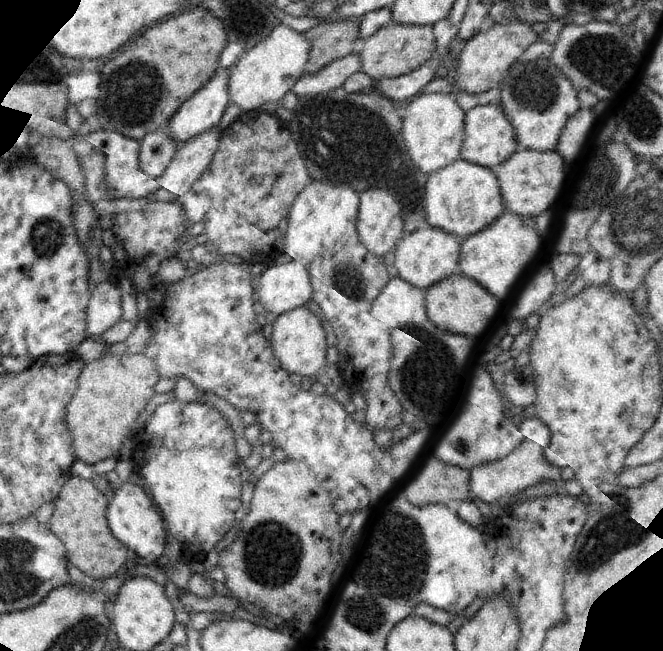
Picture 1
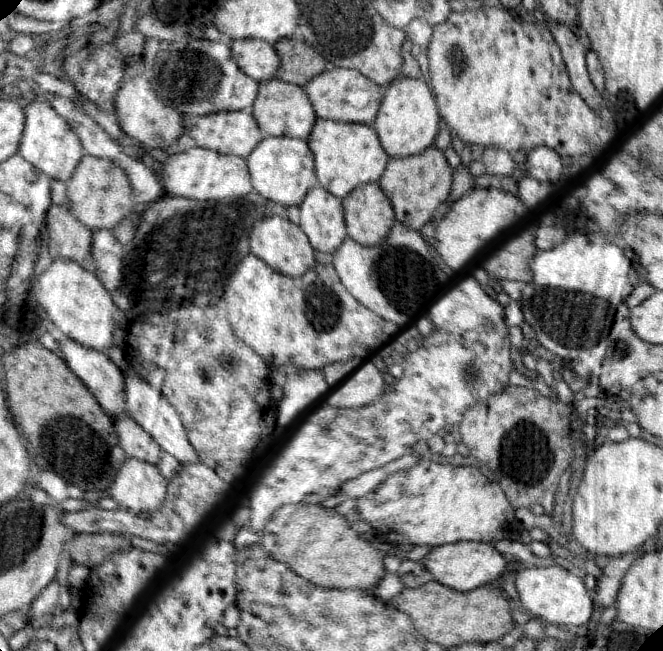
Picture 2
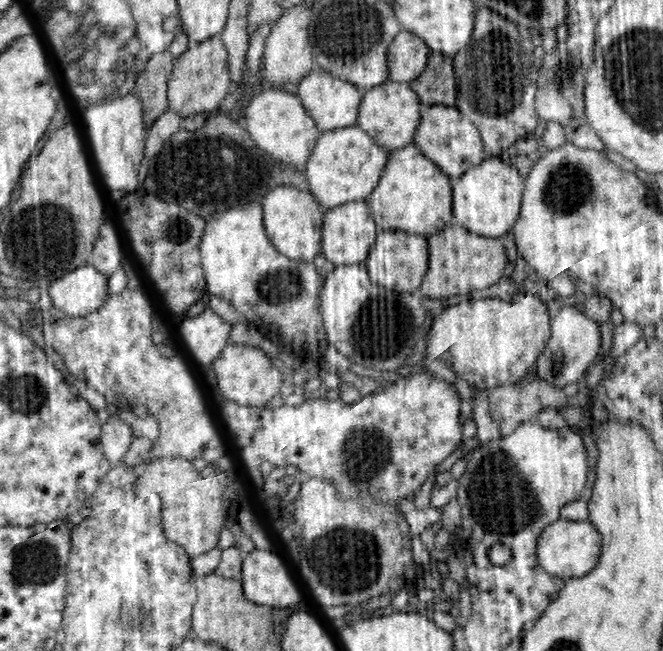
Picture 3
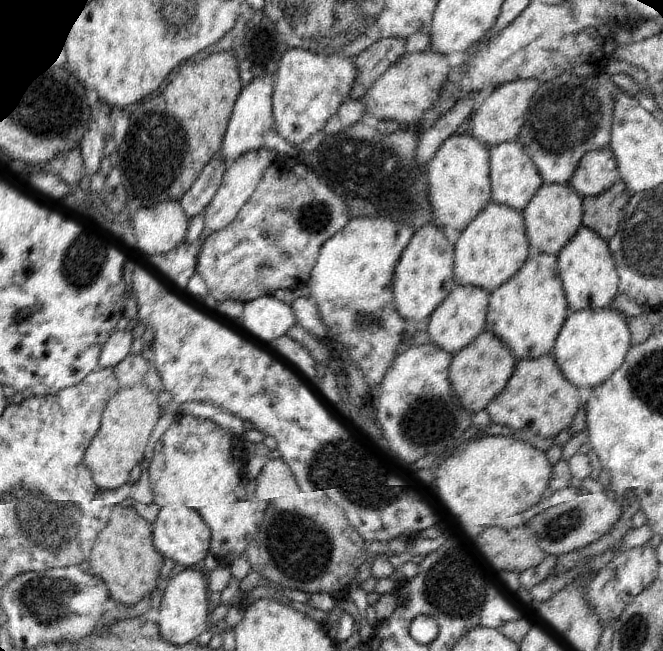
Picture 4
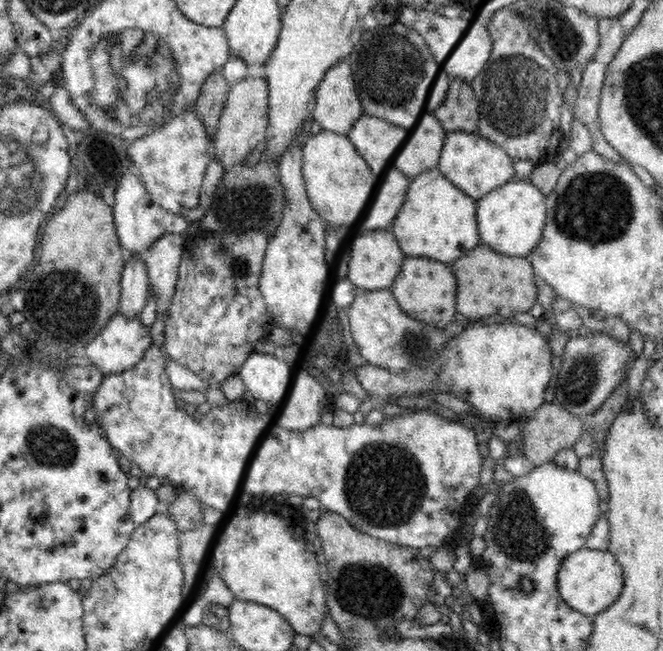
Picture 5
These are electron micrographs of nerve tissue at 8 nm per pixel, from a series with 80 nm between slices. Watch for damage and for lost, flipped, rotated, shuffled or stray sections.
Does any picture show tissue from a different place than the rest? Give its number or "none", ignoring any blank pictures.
none

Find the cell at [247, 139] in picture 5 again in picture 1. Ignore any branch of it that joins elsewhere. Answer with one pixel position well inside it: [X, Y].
[395, 50]

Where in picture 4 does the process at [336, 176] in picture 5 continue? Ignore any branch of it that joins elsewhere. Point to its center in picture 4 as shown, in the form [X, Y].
[460, 188]

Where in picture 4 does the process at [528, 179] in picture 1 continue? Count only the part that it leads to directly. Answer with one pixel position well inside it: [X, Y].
[552, 216]

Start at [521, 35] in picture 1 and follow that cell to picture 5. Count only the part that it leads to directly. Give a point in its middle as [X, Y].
[337, 106]

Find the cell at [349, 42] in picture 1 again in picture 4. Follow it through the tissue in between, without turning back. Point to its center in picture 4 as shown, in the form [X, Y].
[384, 54]

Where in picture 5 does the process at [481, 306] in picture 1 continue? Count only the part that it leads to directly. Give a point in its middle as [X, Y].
[424, 289]

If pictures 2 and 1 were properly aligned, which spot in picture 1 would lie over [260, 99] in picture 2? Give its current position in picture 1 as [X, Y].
[530, 157]

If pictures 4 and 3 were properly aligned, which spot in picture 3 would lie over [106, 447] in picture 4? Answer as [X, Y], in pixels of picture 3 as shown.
[180, 517]

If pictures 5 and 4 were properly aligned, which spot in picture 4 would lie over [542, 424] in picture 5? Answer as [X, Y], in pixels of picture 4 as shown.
[503, 541]

